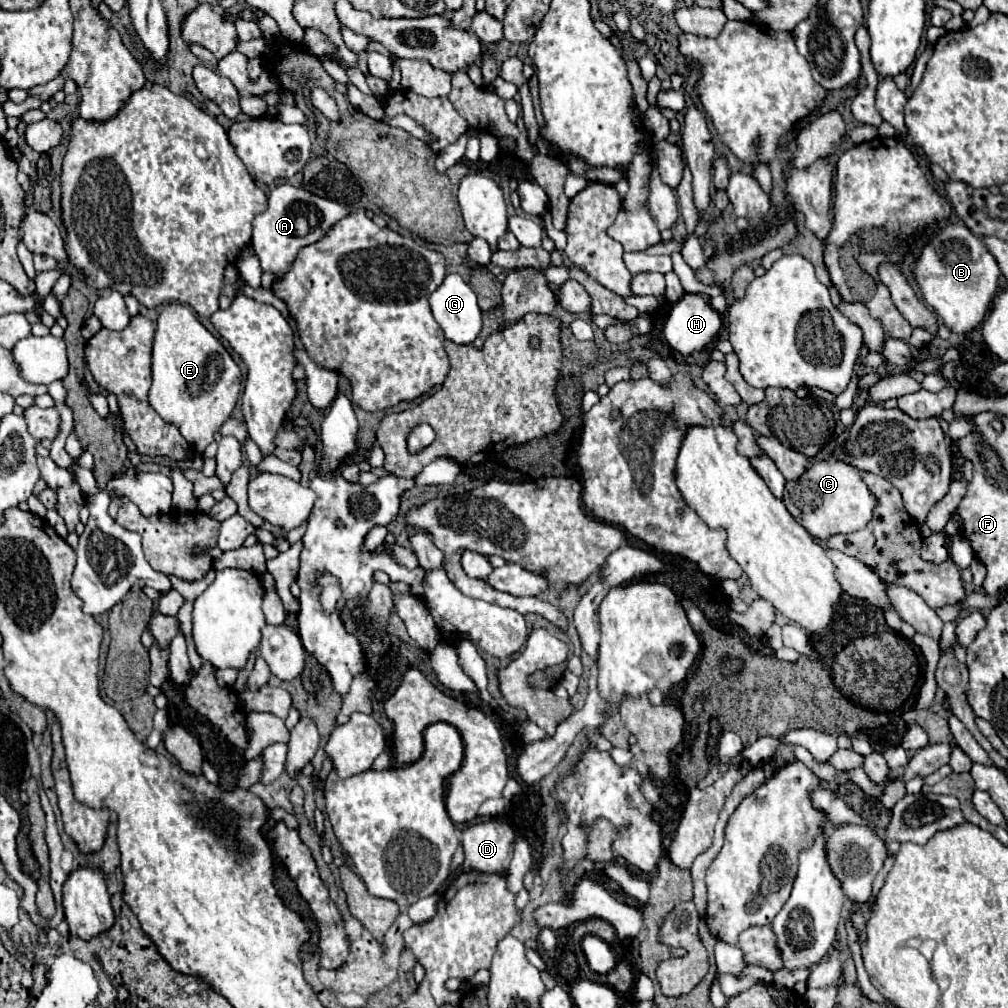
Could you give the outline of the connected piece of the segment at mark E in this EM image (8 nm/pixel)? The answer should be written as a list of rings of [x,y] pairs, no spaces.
[[[181,303],[165,305],[157,319],[157,333],[153,339],[153,383],[149,389],[149,405],[159,413],[159,417],[179,429],[185,441],[203,453],[213,441],[213,435],[229,419],[241,391],[241,369],[231,359],[227,349],[197,321],[195,313]]]

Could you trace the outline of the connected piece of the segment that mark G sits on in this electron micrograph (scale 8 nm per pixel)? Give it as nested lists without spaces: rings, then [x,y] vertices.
[[[447,275],[429,295],[435,321],[453,343],[469,345],[481,331],[481,309],[473,289],[459,277]]]

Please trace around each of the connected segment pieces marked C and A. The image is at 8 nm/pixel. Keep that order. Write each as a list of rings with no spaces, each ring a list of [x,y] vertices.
[[[821,461],[811,465],[799,479],[787,481],[783,503],[797,523],[801,523],[813,537],[829,539],[837,533],[855,533],[867,525],[875,507],[867,485],[861,481],[861,471],[843,465],[841,461]]]
[[[279,183],[271,195],[269,195],[269,207],[267,211],[259,213],[253,221],[253,237],[251,237],[251,245],[255,249],[255,255],[261,261],[263,271],[273,273],[275,279],[283,277],[283,273],[289,269],[291,261],[295,259],[295,253],[309,243],[319,241],[319,237],[323,237],[323,233],[327,233],[327,229],[343,219],[349,211],[331,201],[331,199],[323,199],[317,197],[305,189],[293,187],[289,183]]]

